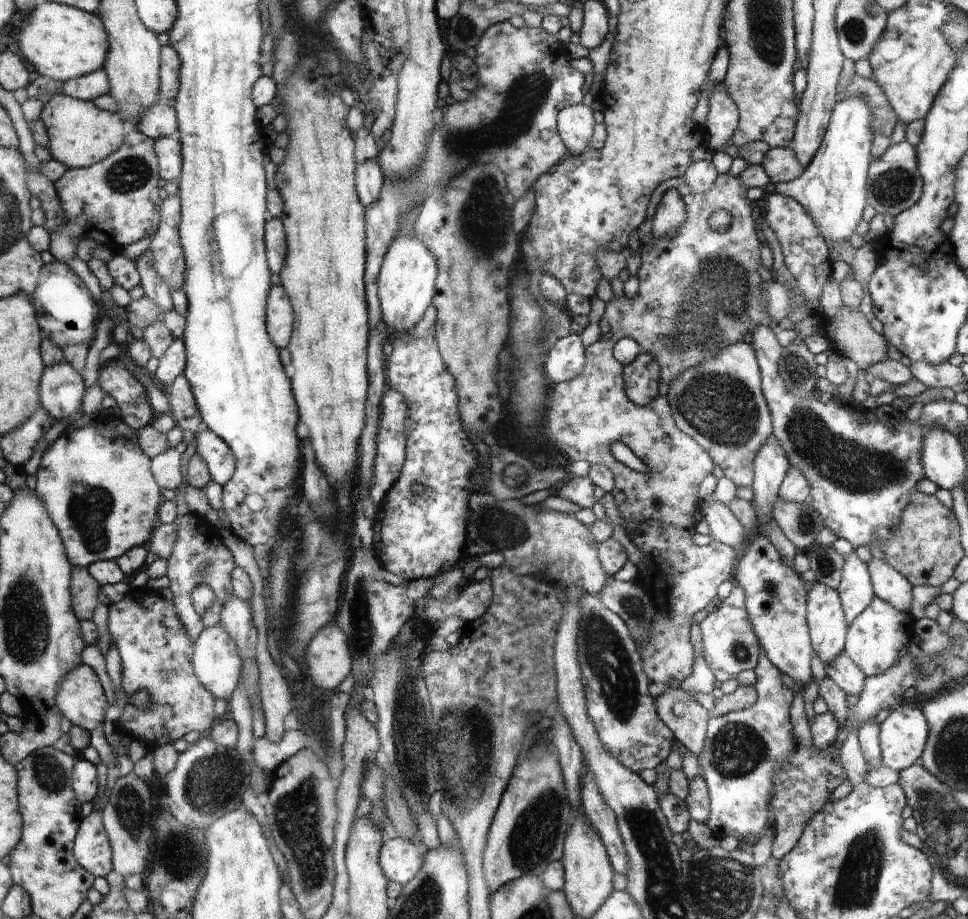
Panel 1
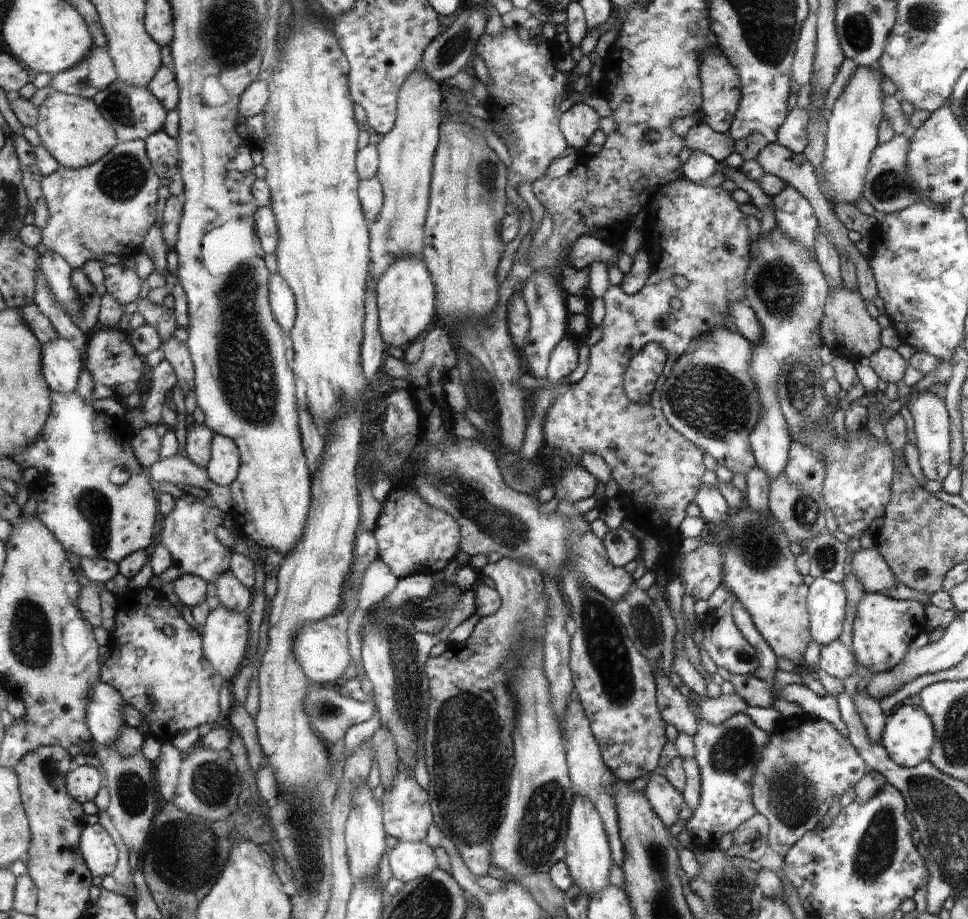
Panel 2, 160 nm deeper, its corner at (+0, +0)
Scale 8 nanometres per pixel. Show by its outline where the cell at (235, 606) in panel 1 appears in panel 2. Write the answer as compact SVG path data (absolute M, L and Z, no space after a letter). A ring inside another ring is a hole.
M230 570L220 574L220 578L214 582L214 585L220 604L230 612L245 613L250 602L253 602L251 594L254 592L242 586Z

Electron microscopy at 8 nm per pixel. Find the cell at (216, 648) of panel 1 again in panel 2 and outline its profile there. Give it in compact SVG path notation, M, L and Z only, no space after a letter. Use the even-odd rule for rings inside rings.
M224 606L211 610L203 624L202 646L212 668L229 684L248 644L246 614L230 612Z

